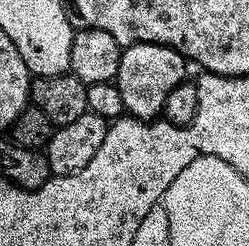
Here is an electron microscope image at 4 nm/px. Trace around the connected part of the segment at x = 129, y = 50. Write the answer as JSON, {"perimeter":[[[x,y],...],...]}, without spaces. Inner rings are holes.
{"perimeter":[[[130,44],[120,53],[114,89],[120,95],[123,111],[133,120],[153,121],[163,113],[166,98],[174,86],[185,83],[186,57],[167,44]]]}

